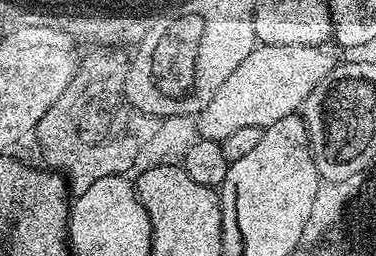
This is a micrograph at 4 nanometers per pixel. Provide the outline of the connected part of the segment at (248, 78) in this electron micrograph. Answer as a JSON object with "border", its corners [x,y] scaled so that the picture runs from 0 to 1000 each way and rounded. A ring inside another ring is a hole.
{"border":[[[689,172],[609,289],[609,309],[566,367],[566,398],[524,449],[527,512],[537,543],[590,555],[649,492],[713,500],[747,461],[787,449],[803,426],[811,383],[856,313],[894,277],[891,219],[859,180],[715,180]],[[883,277],[883,281],[880,281]]]}

